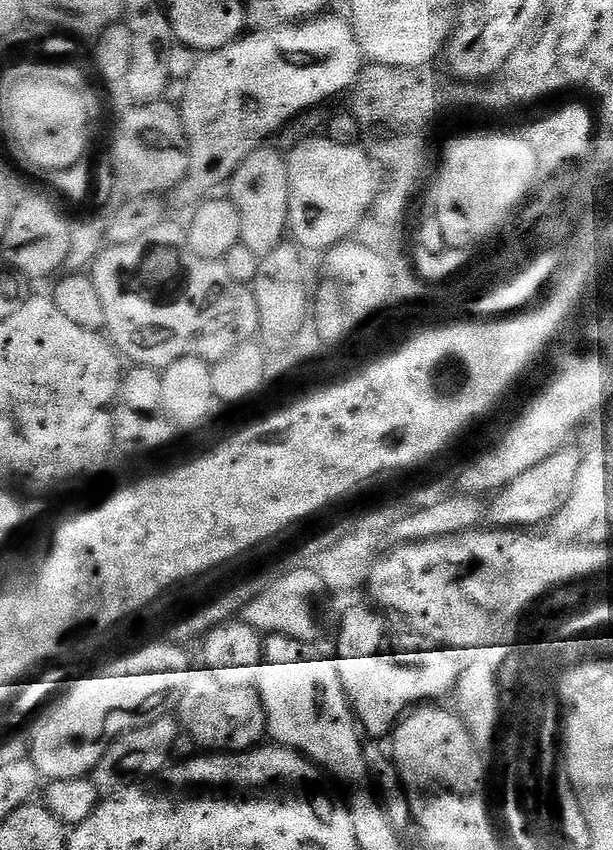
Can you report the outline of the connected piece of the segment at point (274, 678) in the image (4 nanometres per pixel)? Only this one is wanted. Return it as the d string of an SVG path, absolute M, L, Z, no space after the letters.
M272 634L267 637L263 663L258 669L258 691L268 715L267 731L276 739L273 741L277 745L296 749L329 773L332 771L344 780L360 780L369 775L368 762L364 758L365 741L360 740L362 732L356 714L352 711L352 703L348 701L348 695L342 686L340 665L331 655L319 656L308 648L310 647L305 641L296 640L292 636Z

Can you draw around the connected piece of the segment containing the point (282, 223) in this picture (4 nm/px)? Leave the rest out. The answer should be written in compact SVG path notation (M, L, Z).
M261 146L244 159L235 172L232 173L230 187L230 199L236 205L240 217L242 218L242 234L240 239L246 246L250 246L250 250L254 250L257 256L263 258L268 255L270 250L279 247L285 239L286 233L289 231L289 216L290 210L290 179L287 174L288 161L283 151L275 152L269 146Z

